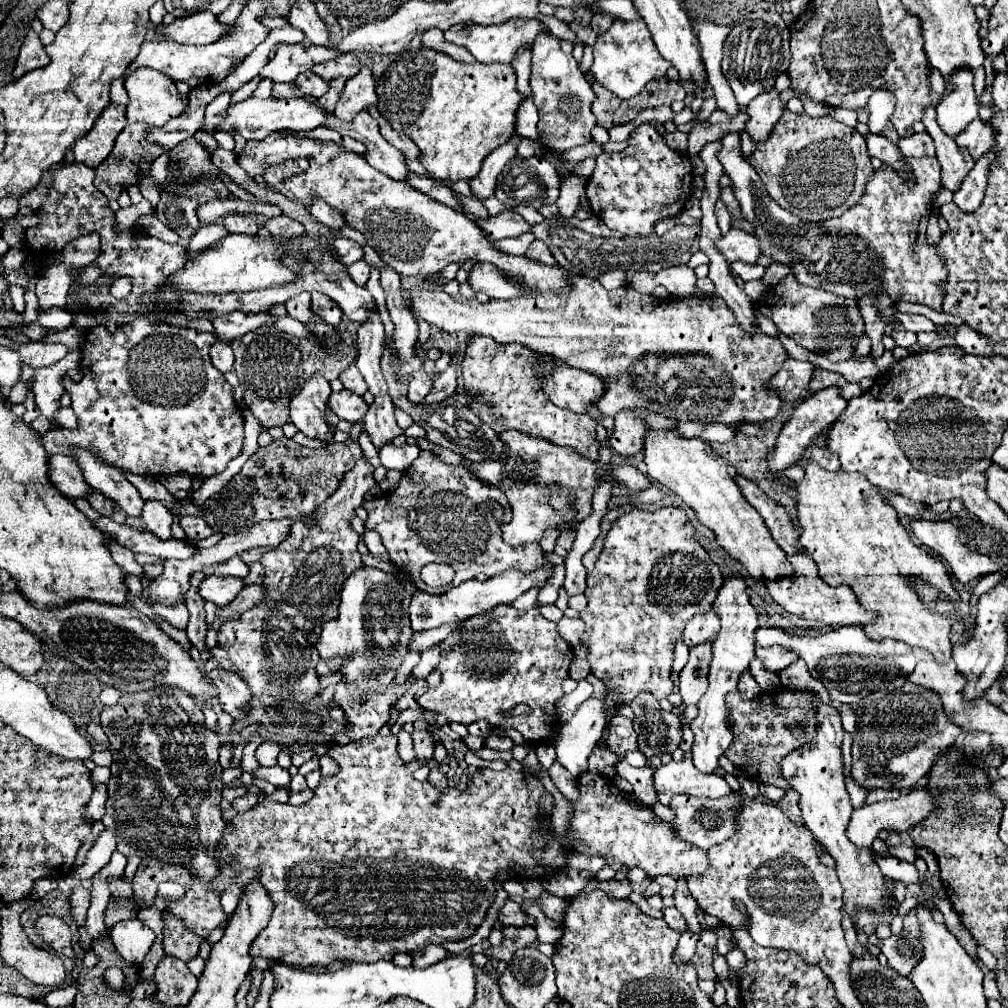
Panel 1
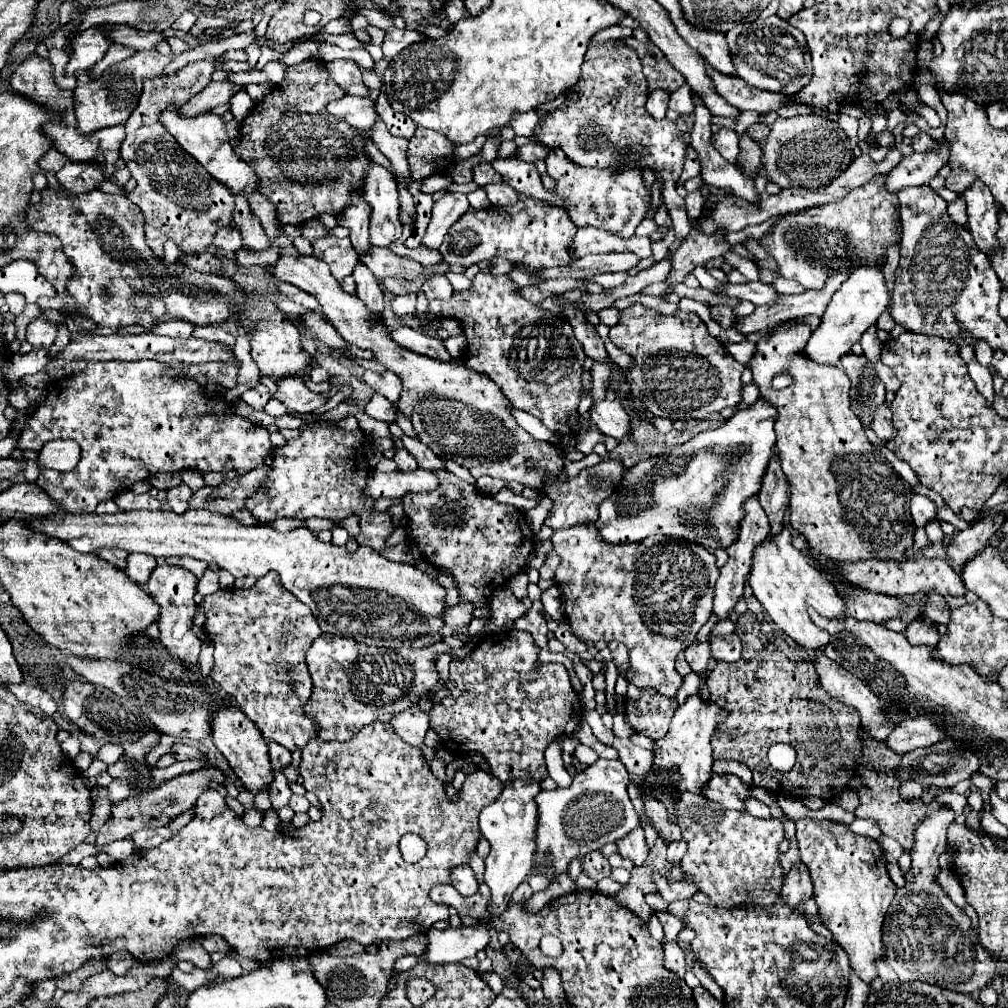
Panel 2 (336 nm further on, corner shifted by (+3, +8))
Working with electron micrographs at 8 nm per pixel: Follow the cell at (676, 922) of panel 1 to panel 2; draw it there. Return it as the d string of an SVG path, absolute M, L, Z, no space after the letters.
M667 943L665 945L665 969L673 973L675 977L685 975L685 953L679 949L677 943Z

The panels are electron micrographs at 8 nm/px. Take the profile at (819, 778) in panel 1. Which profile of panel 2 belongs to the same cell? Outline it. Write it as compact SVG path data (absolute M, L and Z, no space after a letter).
M799 819L797 843L801 861L807 865L815 887L815 903L821 923L847 953L851 969L861 977L861 981L871 985L877 977L875 963L885 959L881 927L897 891L887 875L885 859L877 841L849 831L845 823Z

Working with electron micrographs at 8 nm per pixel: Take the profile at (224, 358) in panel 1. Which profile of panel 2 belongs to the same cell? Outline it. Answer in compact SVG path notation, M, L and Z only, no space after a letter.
M165 319L159 325L155 325L155 333L157 335L167 335L167 337L191 337L193 333L193 325L189 325L187 321L181 319Z

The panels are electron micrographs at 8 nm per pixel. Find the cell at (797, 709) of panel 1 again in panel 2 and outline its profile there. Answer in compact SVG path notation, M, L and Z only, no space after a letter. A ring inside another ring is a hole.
M747 609L743 615L739 615L735 623L735 633L743 639L743 655L735 663L717 661L715 669L707 675L707 687L711 691L711 701L721 705L729 713L721 725L713 731L711 745L713 745L713 757L715 759L733 759L739 763L745 763L753 771L753 785L769 789L777 795L793 795L799 799L807 797L819 797L823 801L833 799L841 791L855 791L859 795L859 807L855 811L857 817L863 819L875 819L881 831L889 837L893 837L903 849L913 847L913 833L917 825L921 823L921 817L927 815L927 805L917 801L903 801L899 797L899 781L897 777L869 777L869 773L875 775L889 775L897 767L897 755L885 749L885 745L869 739L869 733L863 735L861 719L857 709L829 697L825 689L819 685L819 675L815 671L815 665L809 663L793 663L789 661L775 645L763 639L759 631L759 621L755 615ZM773 743L791 743L797 753L795 767L787 773L781 773L773 769L767 761L767 749Z

